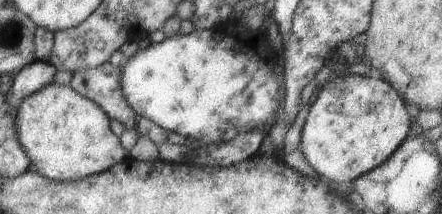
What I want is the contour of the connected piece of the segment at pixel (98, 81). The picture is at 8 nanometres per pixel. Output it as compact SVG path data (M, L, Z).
M109 62L93 69L79 69L72 73L70 87L77 93L97 103L110 118L116 119L126 129L137 128L139 115L127 103L121 88L121 73L123 67Z

